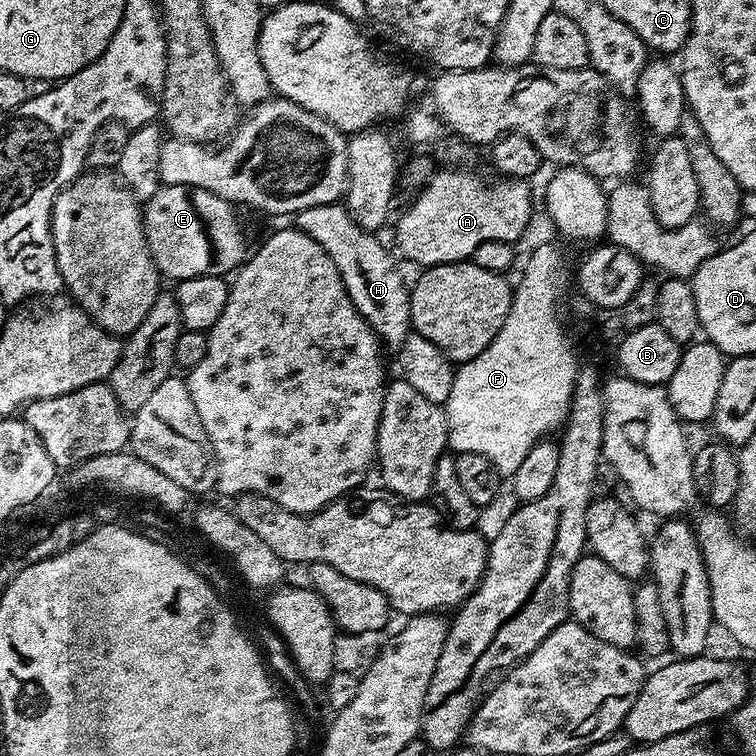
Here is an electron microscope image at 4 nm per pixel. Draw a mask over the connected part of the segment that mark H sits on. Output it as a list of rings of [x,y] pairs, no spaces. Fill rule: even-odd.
[[[343,203],[319,204],[313,208],[307,208],[301,212],[295,213],[295,227],[305,232],[314,242],[318,242],[326,254],[334,262],[334,266],[340,271],[342,282],[354,302],[356,311],[361,318],[366,321],[376,333],[381,345],[385,349],[393,348],[399,350],[404,347],[406,338],[413,331],[412,327],[412,302],[410,299],[410,288],[406,283],[404,285],[404,276],[400,273],[400,268],[396,265],[397,257],[387,252],[382,245],[376,241],[377,237],[371,232],[364,231],[354,222],[354,218],[348,212]]]

